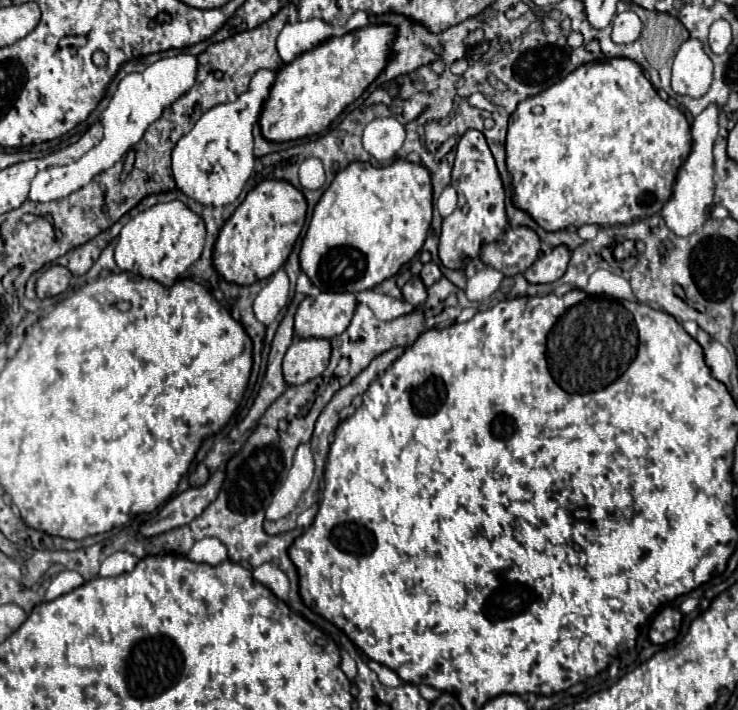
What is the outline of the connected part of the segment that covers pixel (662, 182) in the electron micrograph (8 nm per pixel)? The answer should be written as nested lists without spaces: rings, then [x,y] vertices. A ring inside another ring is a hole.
[[[611,58],[611,60],[601,60],[601,62],[589,62],[579,66],[575,72],[571,72],[567,78],[563,78],[561,82],[553,84],[551,88],[543,90],[537,96],[531,96],[527,100],[523,100],[517,110],[511,114],[509,118],[509,132],[507,132],[507,142],[505,142],[505,150],[507,150],[507,170],[513,176],[513,186],[515,186],[515,206],[523,208],[541,228],[553,232],[553,230],[563,230],[567,226],[585,226],[585,224],[599,224],[599,226],[615,226],[615,224],[631,224],[633,220],[639,218],[647,218],[653,214],[659,214],[663,204],[669,200],[671,192],[673,192],[673,184],[677,178],[677,172],[681,168],[681,164],[687,160],[689,152],[691,152],[691,126],[685,118],[685,114],[671,106],[669,102],[665,102],[657,90],[653,88],[653,84],[645,78],[643,68],[629,58]]]

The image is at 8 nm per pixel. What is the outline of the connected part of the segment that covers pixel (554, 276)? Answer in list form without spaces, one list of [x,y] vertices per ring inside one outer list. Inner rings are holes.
[[[565,244],[555,246],[551,252],[539,256],[535,260],[535,264],[531,264],[531,268],[527,268],[525,278],[531,284],[555,282],[555,280],[559,280],[565,274],[569,258],[571,258],[571,250]]]

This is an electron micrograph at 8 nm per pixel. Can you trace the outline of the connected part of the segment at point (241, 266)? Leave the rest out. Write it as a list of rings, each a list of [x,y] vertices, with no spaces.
[[[263,180],[257,184],[219,232],[213,252],[217,272],[235,284],[253,284],[273,276],[287,262],[305,224],[305,212],[307,200],[291,182]]]

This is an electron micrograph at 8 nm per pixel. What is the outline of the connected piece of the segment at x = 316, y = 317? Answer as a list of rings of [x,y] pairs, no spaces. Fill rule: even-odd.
[[[321,292],[317,296],[307,296],[295,314],[295,336],[339,336],[349,326],[355,308],[357,298],[351,292]]]

